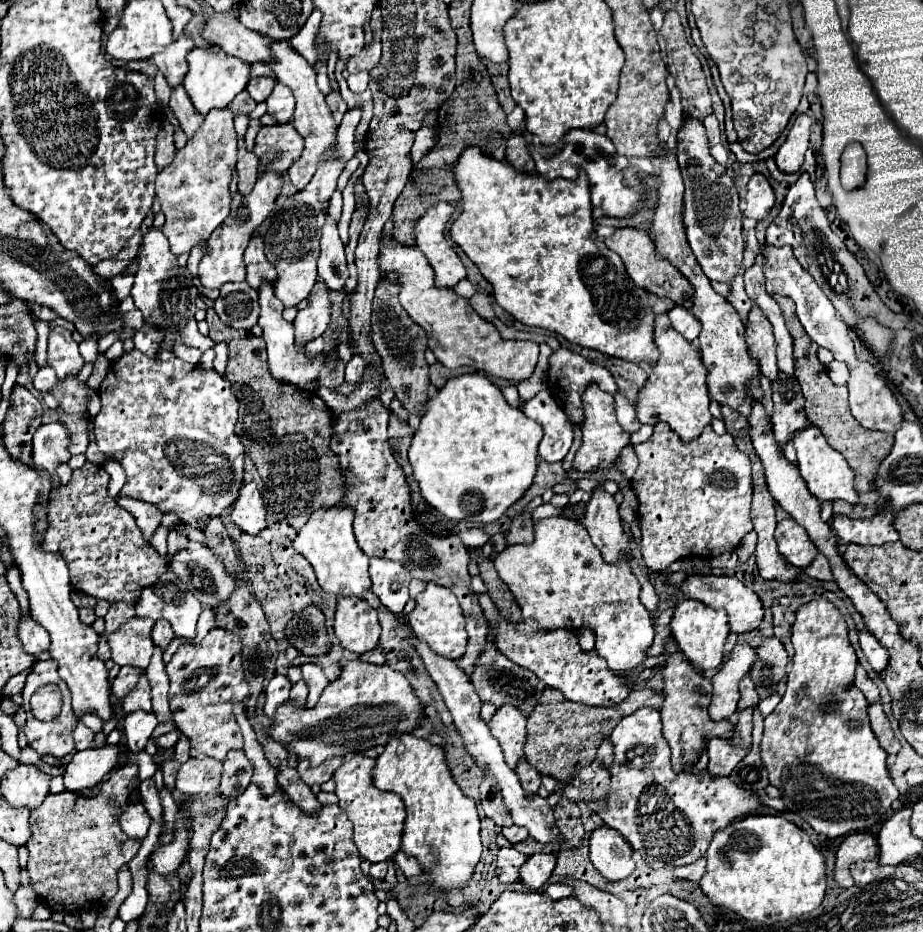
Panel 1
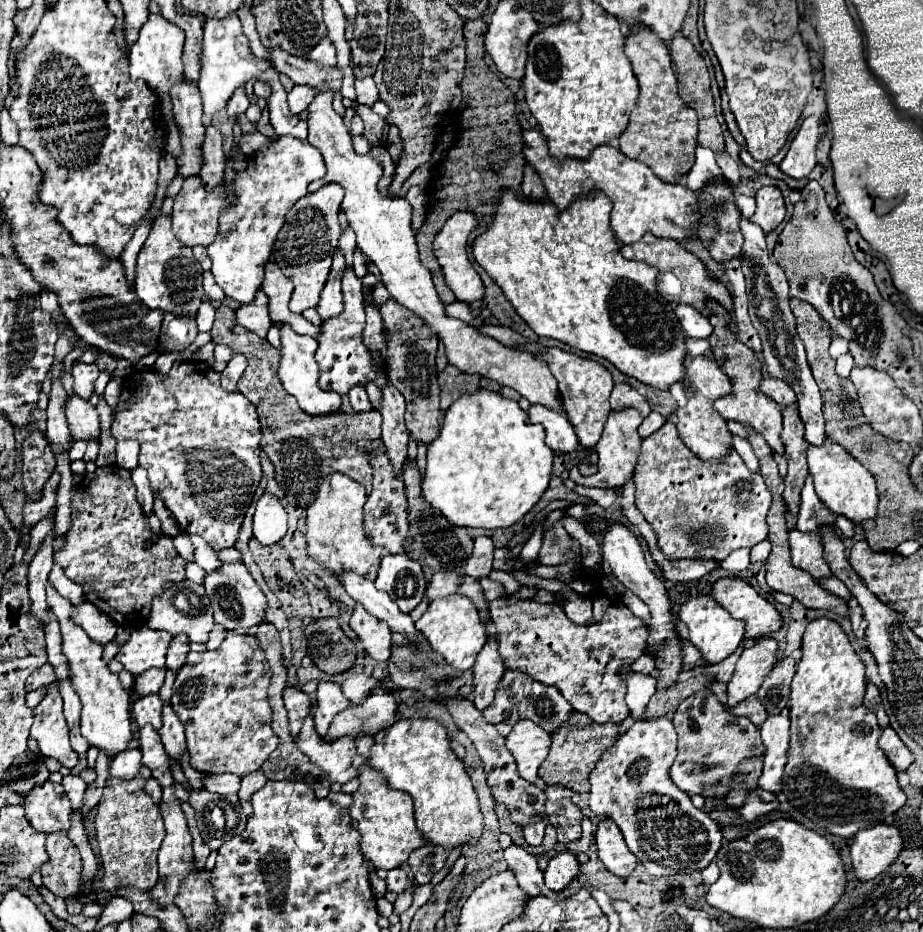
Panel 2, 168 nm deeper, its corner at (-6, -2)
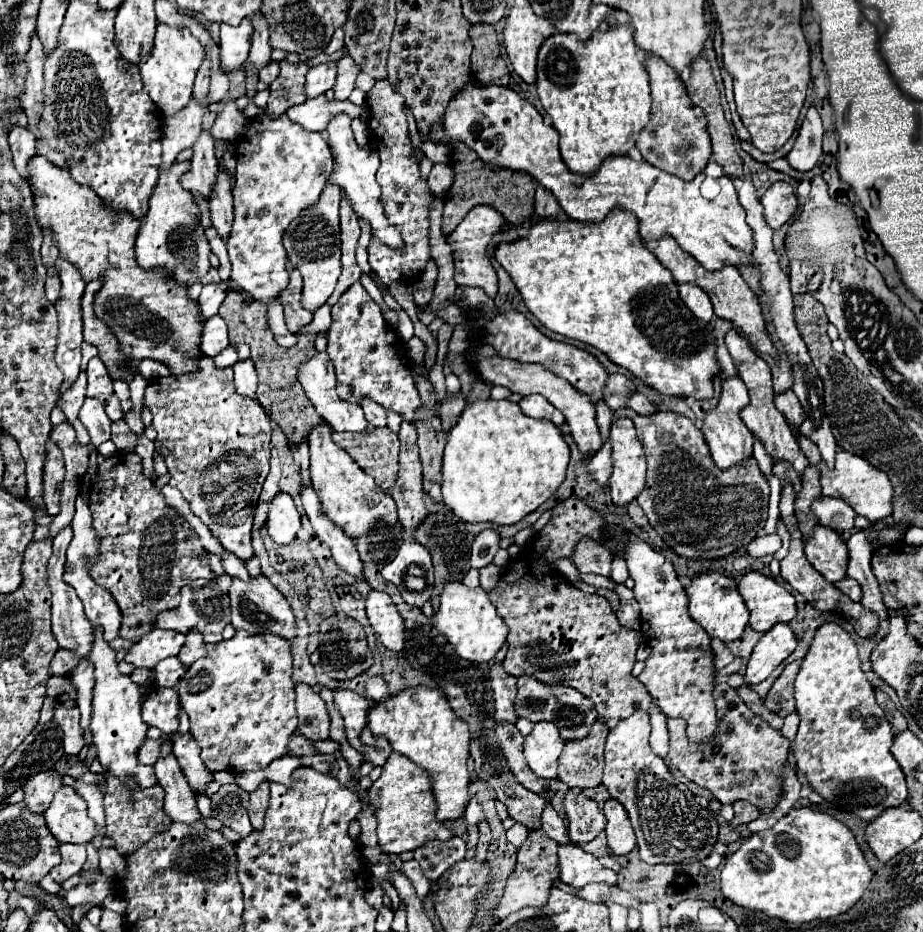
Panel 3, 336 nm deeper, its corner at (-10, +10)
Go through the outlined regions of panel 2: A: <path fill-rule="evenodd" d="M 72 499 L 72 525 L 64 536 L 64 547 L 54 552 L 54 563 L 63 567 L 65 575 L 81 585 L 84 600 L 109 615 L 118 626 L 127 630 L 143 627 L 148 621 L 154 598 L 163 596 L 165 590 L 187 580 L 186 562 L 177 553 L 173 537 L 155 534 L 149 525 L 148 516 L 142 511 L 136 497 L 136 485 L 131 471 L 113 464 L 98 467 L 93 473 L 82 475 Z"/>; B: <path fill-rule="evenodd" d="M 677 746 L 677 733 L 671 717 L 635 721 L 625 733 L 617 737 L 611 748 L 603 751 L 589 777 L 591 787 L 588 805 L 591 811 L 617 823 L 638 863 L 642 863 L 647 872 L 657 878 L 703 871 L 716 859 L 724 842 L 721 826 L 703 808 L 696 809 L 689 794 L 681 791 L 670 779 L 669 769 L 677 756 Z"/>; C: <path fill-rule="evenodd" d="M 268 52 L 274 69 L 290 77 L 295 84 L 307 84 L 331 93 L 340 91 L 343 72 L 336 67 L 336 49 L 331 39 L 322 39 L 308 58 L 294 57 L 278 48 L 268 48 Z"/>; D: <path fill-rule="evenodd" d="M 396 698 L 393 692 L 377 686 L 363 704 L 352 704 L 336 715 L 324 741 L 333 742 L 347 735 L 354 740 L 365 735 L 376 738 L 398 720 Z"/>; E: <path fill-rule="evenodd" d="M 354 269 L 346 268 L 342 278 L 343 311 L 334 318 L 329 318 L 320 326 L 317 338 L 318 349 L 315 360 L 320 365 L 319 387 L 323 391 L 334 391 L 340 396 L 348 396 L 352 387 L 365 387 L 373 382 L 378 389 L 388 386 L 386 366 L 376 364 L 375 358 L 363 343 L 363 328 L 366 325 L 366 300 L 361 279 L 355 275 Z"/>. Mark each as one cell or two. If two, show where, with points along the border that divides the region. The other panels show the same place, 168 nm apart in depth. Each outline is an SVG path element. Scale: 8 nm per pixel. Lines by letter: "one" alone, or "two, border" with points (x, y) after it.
A: one
B: one
C: two, border (308, 57), (310, 60), (320, 64), (335, 65)
D: one
E: one

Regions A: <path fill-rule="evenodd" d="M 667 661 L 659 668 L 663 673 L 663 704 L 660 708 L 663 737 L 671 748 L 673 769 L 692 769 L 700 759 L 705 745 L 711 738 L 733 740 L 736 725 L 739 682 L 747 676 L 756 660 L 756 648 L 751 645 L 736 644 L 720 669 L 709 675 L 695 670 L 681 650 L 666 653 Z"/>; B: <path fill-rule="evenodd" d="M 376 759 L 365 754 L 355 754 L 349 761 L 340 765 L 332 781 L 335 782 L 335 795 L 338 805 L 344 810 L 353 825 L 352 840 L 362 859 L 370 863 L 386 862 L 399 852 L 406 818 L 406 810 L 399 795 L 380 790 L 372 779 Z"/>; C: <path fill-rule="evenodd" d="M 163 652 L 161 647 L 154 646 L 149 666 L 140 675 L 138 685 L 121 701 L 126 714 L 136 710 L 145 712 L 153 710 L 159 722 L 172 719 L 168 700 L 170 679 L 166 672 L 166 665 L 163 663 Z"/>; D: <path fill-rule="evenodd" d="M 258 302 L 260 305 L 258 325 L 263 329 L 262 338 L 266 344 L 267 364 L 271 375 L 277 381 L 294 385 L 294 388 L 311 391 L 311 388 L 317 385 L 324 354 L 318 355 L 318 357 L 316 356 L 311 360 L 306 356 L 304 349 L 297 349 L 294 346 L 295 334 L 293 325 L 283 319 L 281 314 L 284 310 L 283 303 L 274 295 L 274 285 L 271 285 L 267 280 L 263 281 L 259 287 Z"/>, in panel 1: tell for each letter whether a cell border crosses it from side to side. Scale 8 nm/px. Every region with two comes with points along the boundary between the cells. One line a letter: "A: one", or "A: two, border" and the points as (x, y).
A: two, border (710, 677), (713, 689), (710, 701), (706, 707), (708, 715), (716, 721), (734, 719)
B: one
C: two, border (144, 671), (149, 685), (152, 709)
D: one

